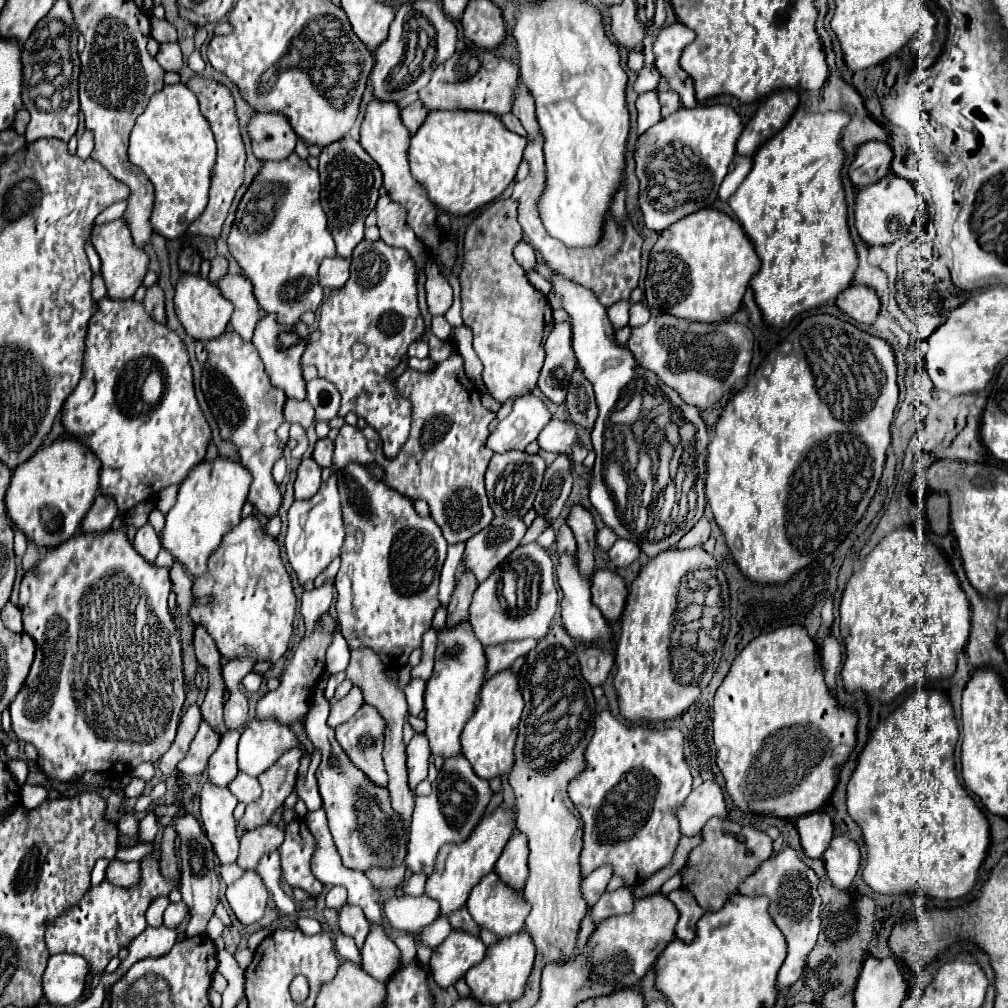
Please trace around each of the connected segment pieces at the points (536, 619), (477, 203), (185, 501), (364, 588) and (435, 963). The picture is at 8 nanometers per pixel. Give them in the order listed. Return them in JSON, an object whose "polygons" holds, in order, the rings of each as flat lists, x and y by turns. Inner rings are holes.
{"polygons":[[[536,543,532,545,520,545,508,559,506,563,510,561,516,561,518,557,528,557,532,561,536,561,538,569,540,569,540,597,538,597,538,603,534,609,528,610,524,617,518,617,518,619,510,619,506,615,504,609,500,609,498,605,498,593,496,593,496,585,500,581,500,575,502,575,502,567,496,567,496,571,486,579,482,581,476,591,474,591,474,599,472,599,472,607,470,607,470,623,472,623,472,629,474,629,474,635,476,639,488,647,488,645,500,645,500,643,506,643,506,641,520,641,520,639,542,639,548,629,552,627,552,621,554,621,554,615,558,611,558,591,556,591,556,585,554,585,554,563,548,555,548,551,540,549]],[[430,111,428,119,422,123,420,131,410,137,408,161,414,179,426,189,428,199,442,211,452,215,468,215,488,203,492,203,500,193,514,181,516,169,522,161,526,139,508,131,500,117,482,111]],[[222,457,214,459,212,467,208,461,202,461,188,473,178,489,176,505,166,515,166,525,162,529,162,545,176,561,184,563,188,573,202,575,210,553,220,545,222,537,238,525,250,483,252,475,248,475,248,469,244,469,242,463]],[[348,463,338,471,338,487,342,495,342,513,346,523,346,541,342,547,342,565,334,579,336,585,336,611,340,631,350,647,370,647,388,671,400,671,414,649,420,647,422,633,430,629,434,611,440,607,438,581,440,569,446,559,446,547,440,527,432,517,420,517,414,503,392,491,388,485,372,479,368,469,360,463]],[[452,929,450,935,432,951,430,971,434,981,440,987,454,985,470,967,480,963,484,953,486,945,480,941,480,937]]]}

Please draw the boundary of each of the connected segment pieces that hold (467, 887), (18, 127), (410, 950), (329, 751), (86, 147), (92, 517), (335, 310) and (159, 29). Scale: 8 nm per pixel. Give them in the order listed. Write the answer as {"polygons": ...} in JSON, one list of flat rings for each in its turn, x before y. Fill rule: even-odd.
{"polygons":[[[498,805,492,813,482,815,480,823,472,829,472,835,468,835,466,841,446,843,440,849,440,855,436,857,436,867,426,881,426,895,440,903,442,915,450,915,452,911,464,907,472,887,494,869,494,863,498,861,506,841,512,835,514,815,516,815,514,809,506,809,504,805]],[[22,108,17,112,15,120,14,120,14,129,19,133,24,135,26,131,26,127,30,120,30,114,25,108]],[[400,933,396,937,396,945,402,955,402,967,406,967,410,961,414,961,414,935,410,933]],[[324,693,314,695,314,703,306,715,306,735,310,743,322,753,322,763,318,767,318,791,322,797,322,809,326,811,328,829,332,841,342,857,342,865,354,871,370,871,372,867,388,869,404,865,408,851,408,831,400,815,392,811,390,795,386,787,376,787,356,765,350,763,344,749,334,739,334,729,326,725,330,705]],[[84,131,82,137,78,139,78,155,80,155,82,159,88,159,90,153,92,153,92,147,94,147,94,143,92,143,92,133,90,133,90,131]],[[98,495,94,499,88,515,84,517,82,531,84,533,106,531,106,529,110,529,110,525,116,519,116,515,118,515,118,511,116,511,116,505,112,503,112,499,104,499,104,495]],[[360,241,352,253,352,269,350,279,344,287,334,289,328,297,328,301,320,307,320,337,318,341,310,343,302,355,302,365,314,365,318,369,318,377,328,379,336,385,336,389,342,395,340,413,356,413,358,417,364,417,370,427,374,427,382,441,384,441,384,455,394,457,402,443,408,439,410,433,410,403,408,399,402,399,394,391,394,383,386,379,386,375,396,369,402,361,402,357,408,351,408,345,422,337,424,333,424,319,418,309,416,301,416,263,404,249,396,249,386,245,384,241],[356,343,366,343,368,351,362,359,354,359,352,347]],[[152,17,152,39,156,39,160,45,162,43,174,43,178,39,176,29,166,21,166,19,156,19]]]}

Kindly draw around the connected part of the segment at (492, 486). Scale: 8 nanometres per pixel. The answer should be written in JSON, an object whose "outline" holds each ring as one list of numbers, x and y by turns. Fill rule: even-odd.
{"outline":[[506,451,502,455,494,455,490,459,486,471,486,493,490,499,490,507,496,517,524,517,526,511,532,507,534,497,540,489,542,475,546,463,540,455,530,455,526,451]]}

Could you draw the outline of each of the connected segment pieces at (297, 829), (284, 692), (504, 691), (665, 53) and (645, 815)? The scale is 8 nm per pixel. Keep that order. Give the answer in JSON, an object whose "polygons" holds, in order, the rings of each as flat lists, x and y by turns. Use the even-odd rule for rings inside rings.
{"polygons":[[[296,817,292,823,286,825,286,837,284,843,278,847,278,853,282,859,284,881,290,887,298,887,306,891,310,897,314,897,322,893,324,885,314,877,310,869,314,849,316,849,316,839,310,833,308,833,310,839,304,835,306,829,304,823,306,823,304,817]],[[322,615,320,621,322,621,322,629,318,631,318,627,316,627,312,631,312,635,308,635,300,641,292,661,288,663,286,671,282,673,280,687,258,701,256,719,276,719,278,723,290,723,292,719,294,721,304,719,304,715,308,711,308,701,312,699,312,693,314,693,316,679,320,677,320,673,324,669,324,653,326,653,326,647,330,645,330,641,332,641,332,629,334,629,334,621,332,621,330,615]],[[508,669,488,679,480,691,480,703,462,731,462,755,470,761,474,773,482,779,504,775,512,769,518,721,524,709,524,697,518,687,518,675]],[[682,23,668,25,660,31,660,35,654,41,654,55,656,55,656,69,662,73,662,77,670,83,670,87,680,95,680,101,684,107,696,107,694,97,694,83,692,79,680,69,678,59,686,45,694,41,694,31,688,29]],[[610,709,596,715,592,743,586,747,586,769,568,787,568,797,584,821,584,847,580,855,584,877,608,863,614,867,614,875,622,877,628,885,636,885,672,861,680,839,676,811,692,791,692,775,684,759,682,743,684,737,678,729,652,731,646,727,626,727]]]}

